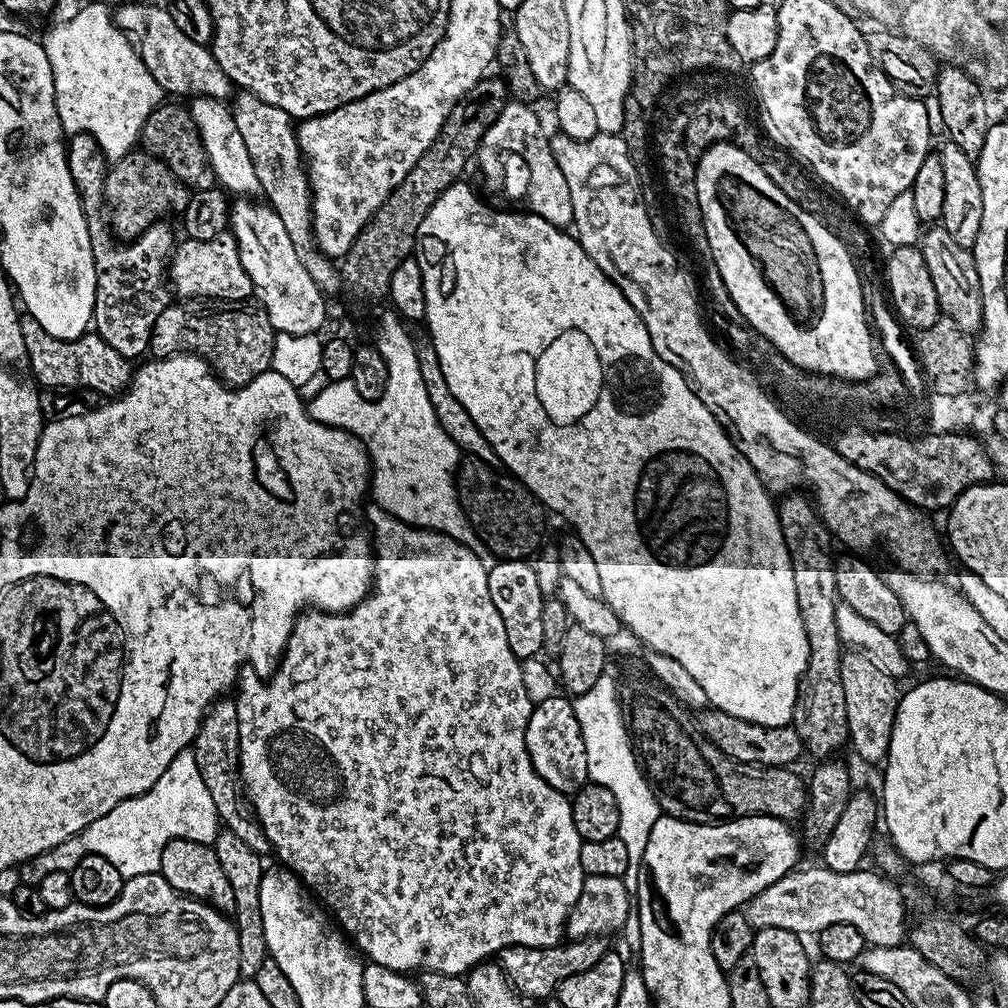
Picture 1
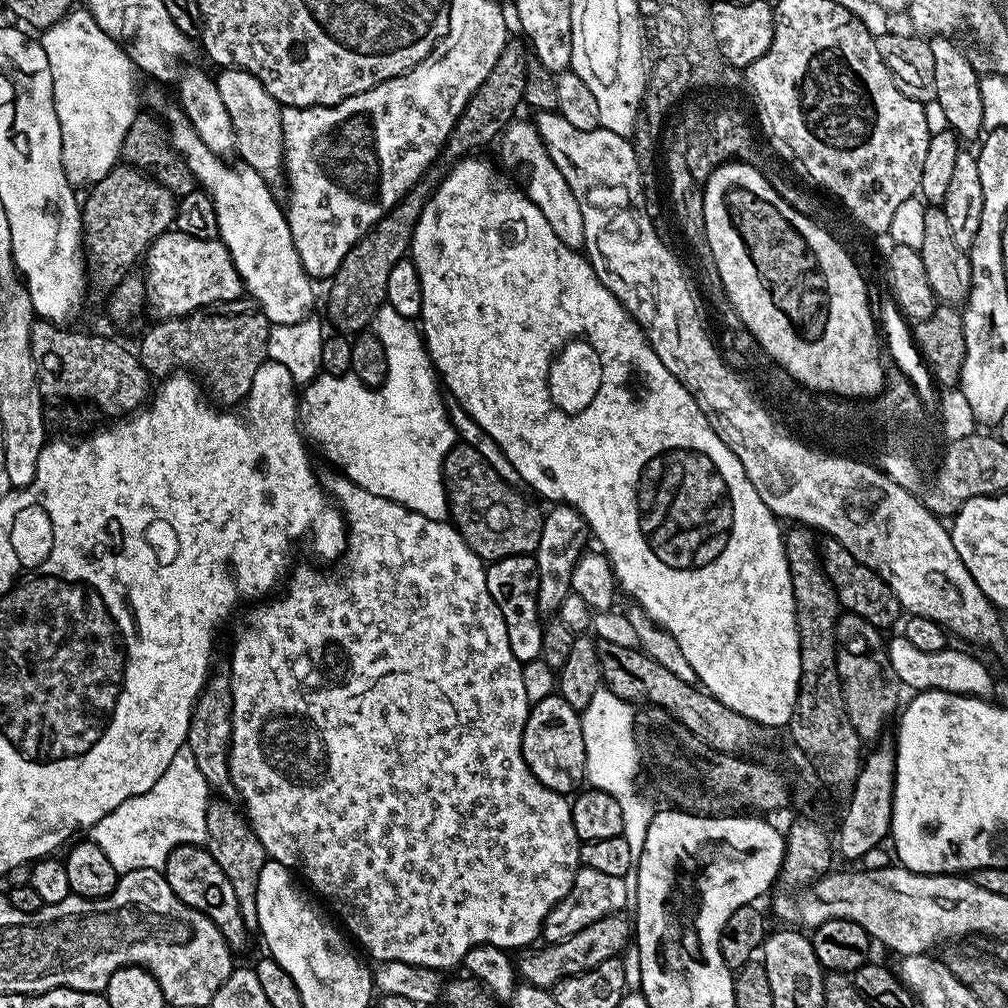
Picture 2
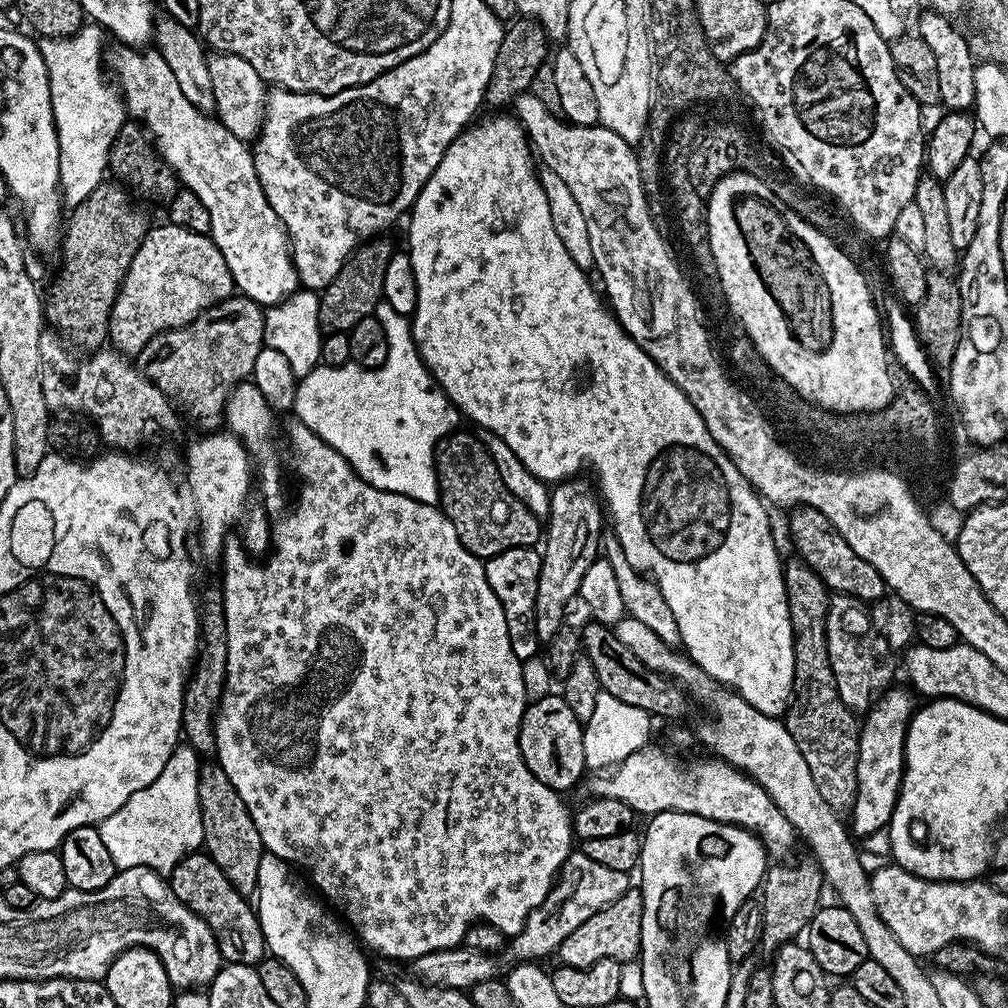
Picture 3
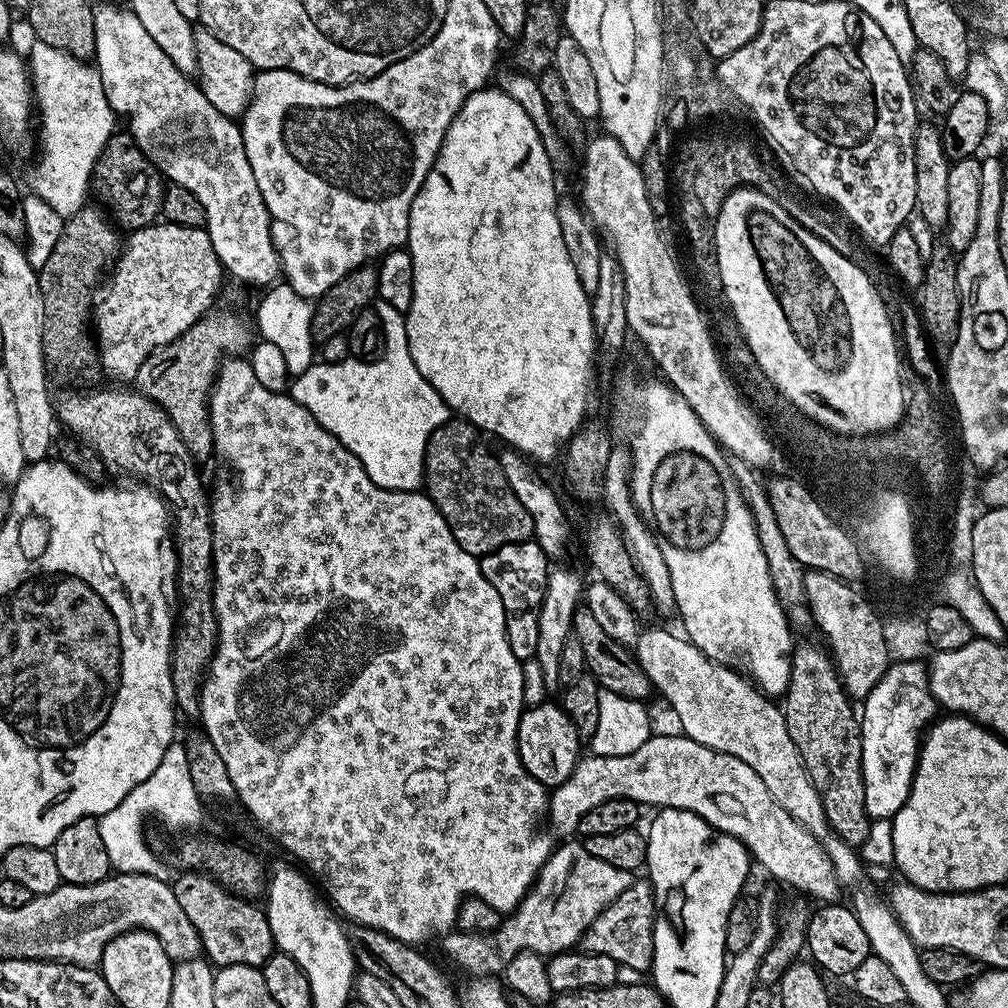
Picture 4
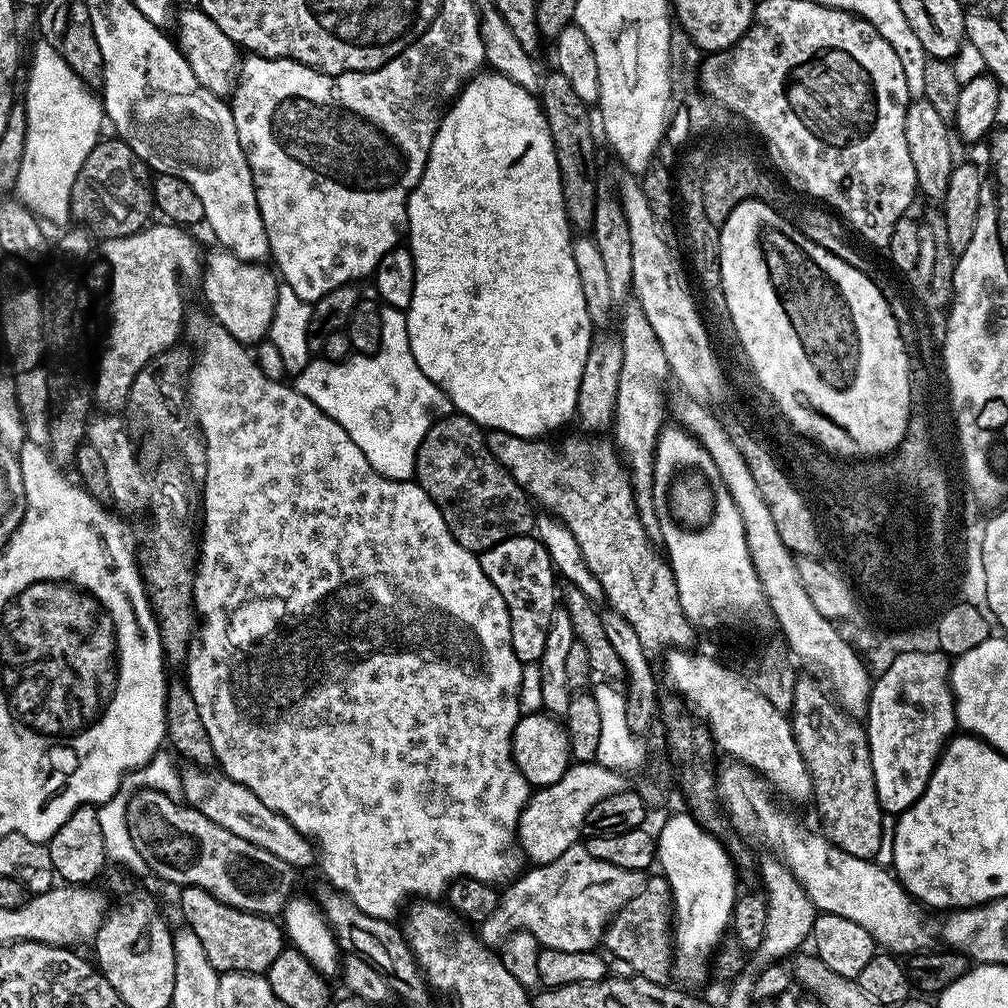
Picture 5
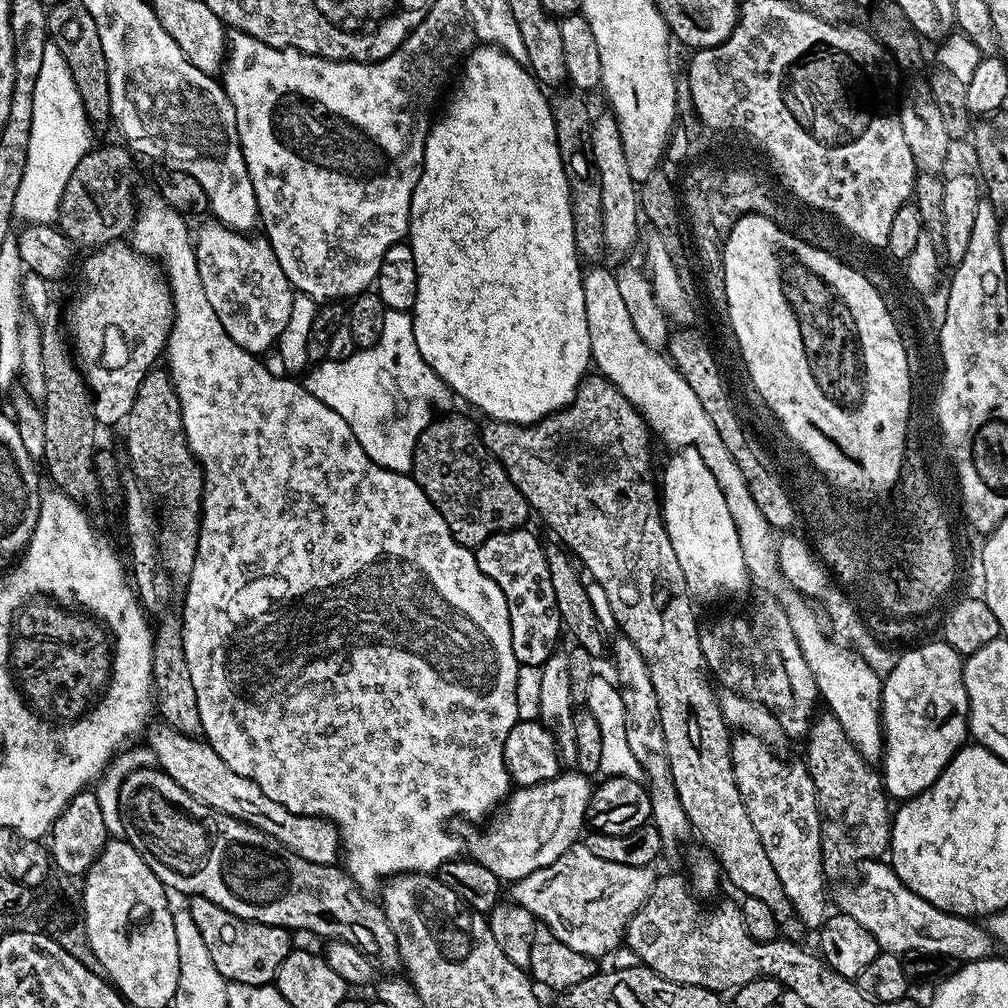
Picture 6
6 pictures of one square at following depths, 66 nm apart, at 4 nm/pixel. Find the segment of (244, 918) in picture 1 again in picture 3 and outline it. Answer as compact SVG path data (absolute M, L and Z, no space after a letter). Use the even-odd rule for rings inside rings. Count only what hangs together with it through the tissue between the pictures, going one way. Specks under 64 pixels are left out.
M201 763L198 778L198 802L204 831L202 848L223 870L226 878L230 878L234 890L238 890L238 894L246 898L252 898L256 894L258 862L266 849L258 834L258 826L254 826L254 818L250 818L246 810L246 802L242 802L242 798L238 798L238 790L234 790L234 782L226 778L219 763L211 763Z

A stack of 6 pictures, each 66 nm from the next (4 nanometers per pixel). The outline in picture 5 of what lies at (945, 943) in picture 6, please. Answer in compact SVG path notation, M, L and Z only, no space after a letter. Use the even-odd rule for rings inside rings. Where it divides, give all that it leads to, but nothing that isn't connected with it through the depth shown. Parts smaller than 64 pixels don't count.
M739 762L724 763L728 764L718 768L718 796L731 827L733 824L741 832L737 833L749 841L760 839L776 855L773 857L794 874L817 910L858 922L881 949L892 954L911 954L931 945L928 943L932 940L932 932L920 913L921 905L912 899L887 867L872 864L876 862L863 856L846 854L829 844L823 835L807 832L772 801L769 785L755 768Z

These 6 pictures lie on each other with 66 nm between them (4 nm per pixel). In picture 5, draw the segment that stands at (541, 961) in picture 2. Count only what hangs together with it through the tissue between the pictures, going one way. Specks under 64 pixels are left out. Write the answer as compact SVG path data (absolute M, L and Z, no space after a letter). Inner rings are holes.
M649 875L638 894L615 913L604 932L602 944L611 957L628 962L635 975L649 979L650 982L667 985L674 968L672 891L663 875L655 875Z

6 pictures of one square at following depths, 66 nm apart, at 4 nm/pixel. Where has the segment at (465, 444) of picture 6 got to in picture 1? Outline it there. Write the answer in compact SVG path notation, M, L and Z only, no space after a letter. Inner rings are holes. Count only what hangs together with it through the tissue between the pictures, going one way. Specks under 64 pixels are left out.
M471 455L461 459L455 477L460 493L460 507L476 536L493 557L496 555L500 560L522 560L535 557L541 551L546 509L529 488L507 471Z

